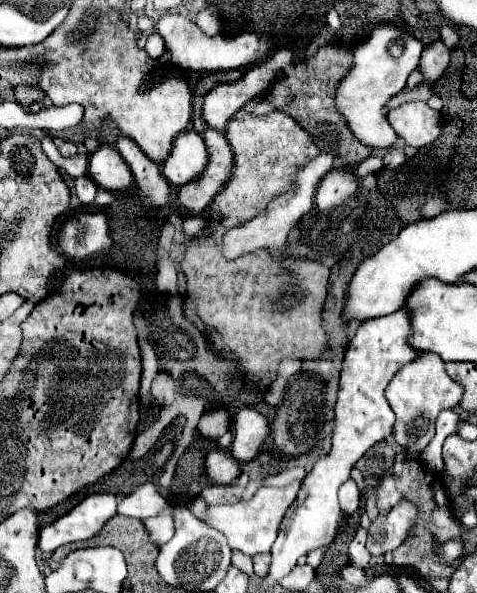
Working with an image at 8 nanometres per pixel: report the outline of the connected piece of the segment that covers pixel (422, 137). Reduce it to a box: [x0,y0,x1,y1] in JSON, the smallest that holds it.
[388,101,442,147]

